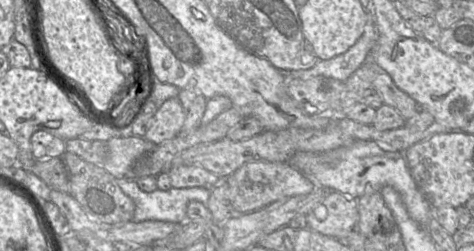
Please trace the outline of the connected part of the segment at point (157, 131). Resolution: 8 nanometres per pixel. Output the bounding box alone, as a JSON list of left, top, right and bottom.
[144,98,185,145]

